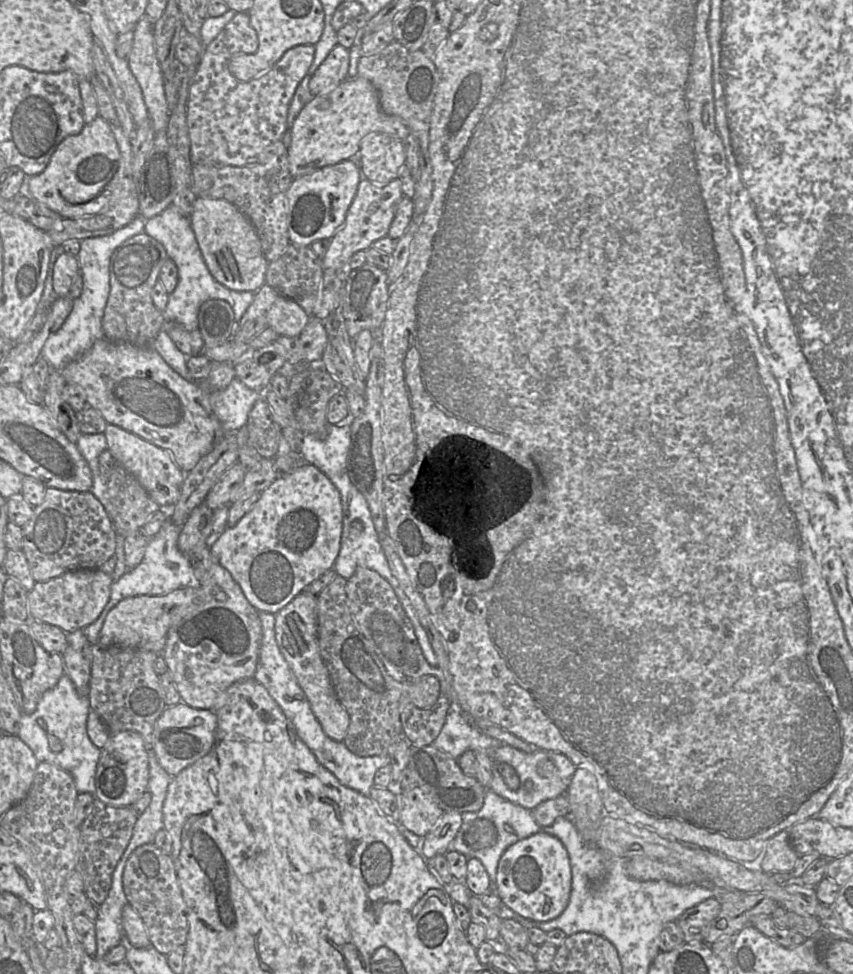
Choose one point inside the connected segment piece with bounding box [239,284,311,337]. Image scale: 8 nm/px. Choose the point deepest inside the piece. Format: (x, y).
(287, 318)

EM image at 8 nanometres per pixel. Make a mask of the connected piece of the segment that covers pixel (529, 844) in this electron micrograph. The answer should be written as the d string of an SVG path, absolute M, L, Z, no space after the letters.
M544 832L533 834L509 846L501 856L494 892L512 911L537 922L557 918L568 905L572 889L572 873L564 844Z

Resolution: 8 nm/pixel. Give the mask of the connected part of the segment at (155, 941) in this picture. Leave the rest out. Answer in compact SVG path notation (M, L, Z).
M153 843L139 846L126 861L122 882L127 903L142 918L151 945L165 956L178 947L184 947L189 923L186 904L170 854L164 854Z

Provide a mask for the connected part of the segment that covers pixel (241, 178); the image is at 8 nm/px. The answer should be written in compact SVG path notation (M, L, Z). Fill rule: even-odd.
M282 140L264 149L257 163L247 166L193 164L192 190L196 197L225 200L236 206L254 226L268 262L276 260L289 246L288 190L294 181L288 163L288 150Z

